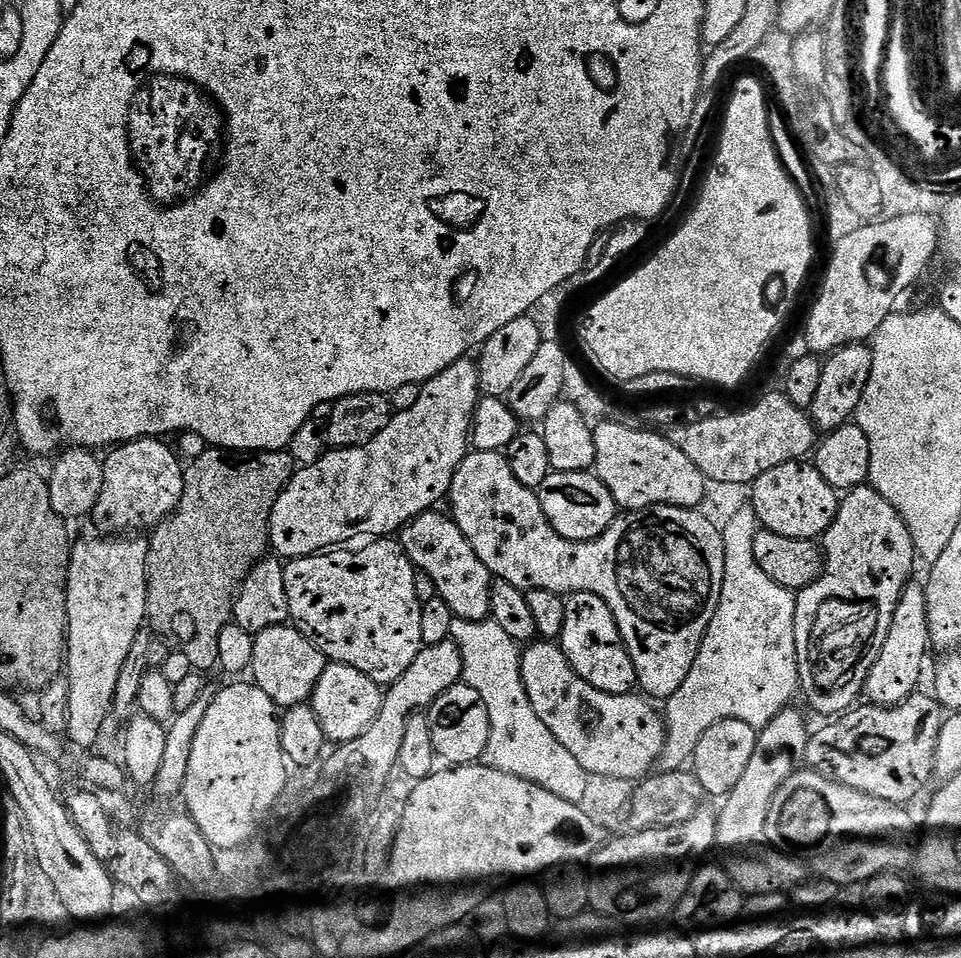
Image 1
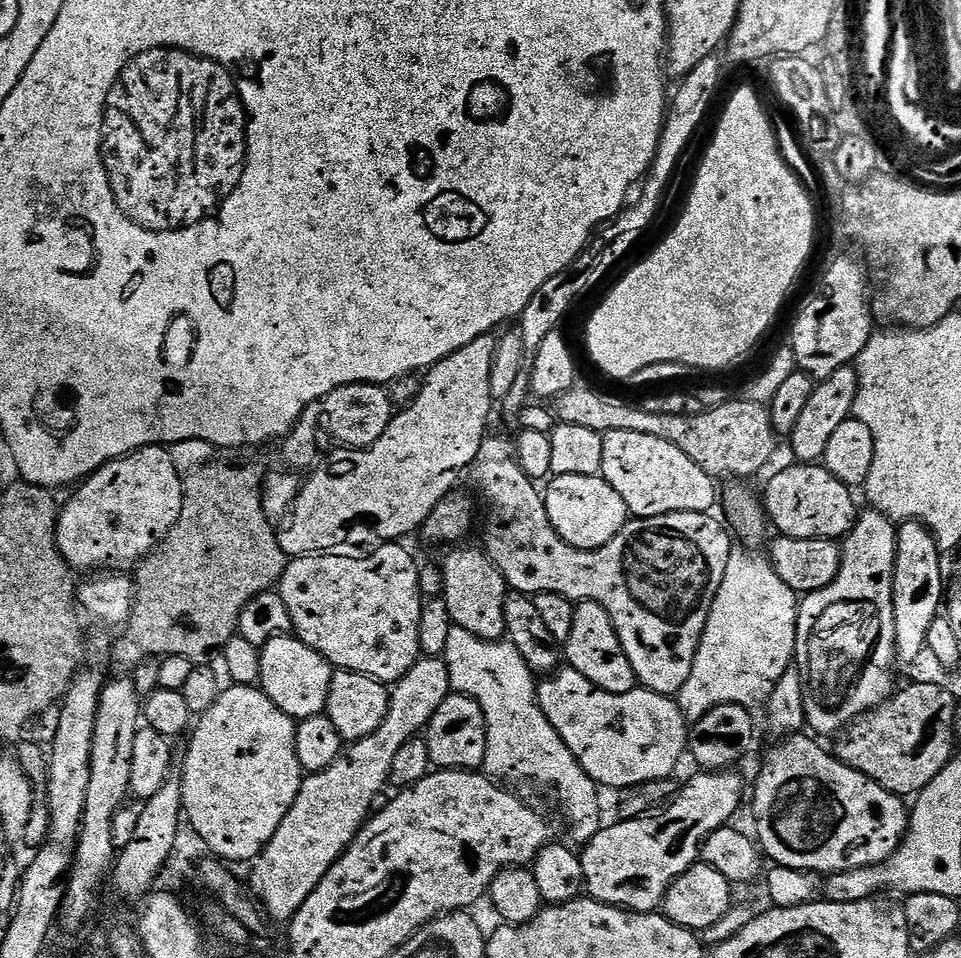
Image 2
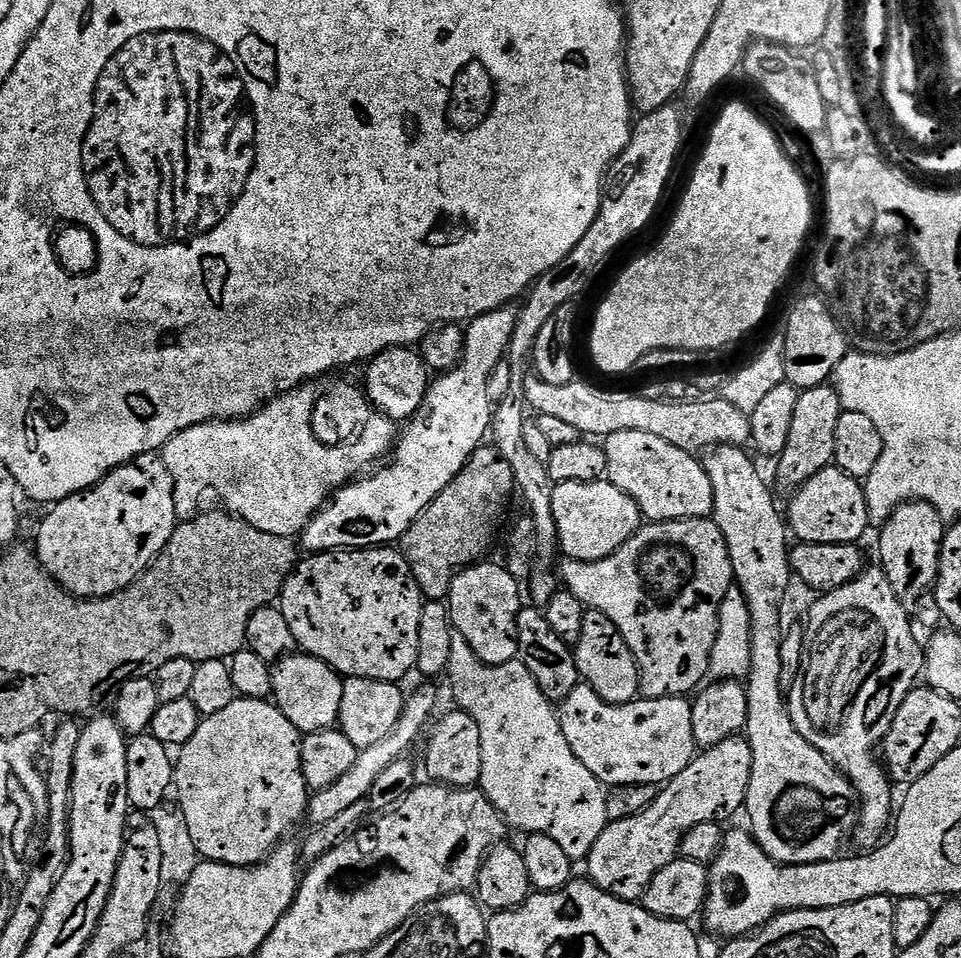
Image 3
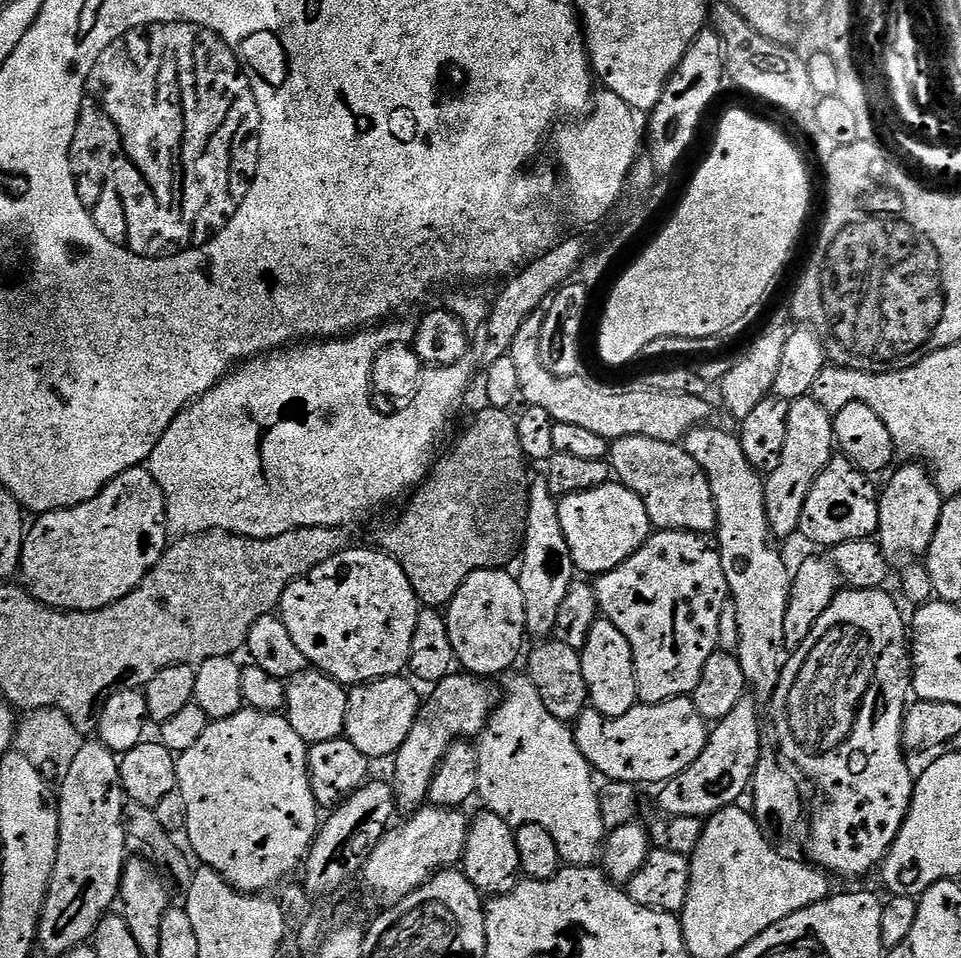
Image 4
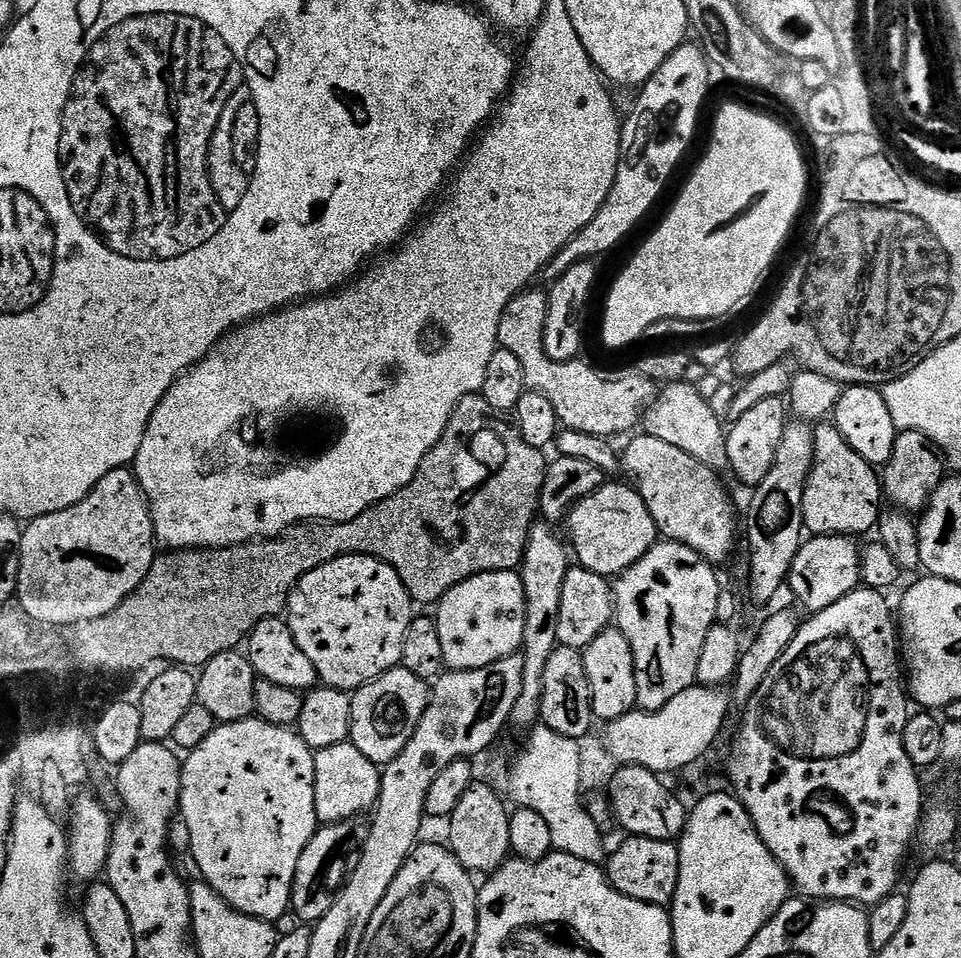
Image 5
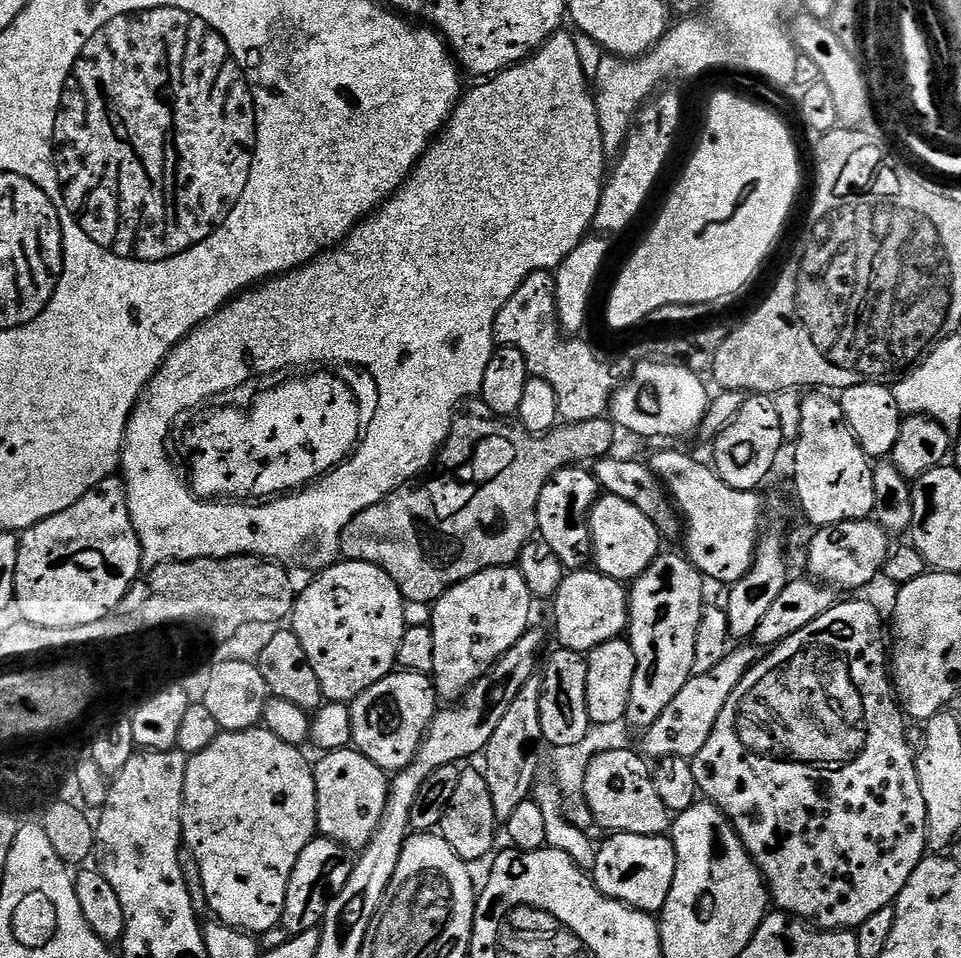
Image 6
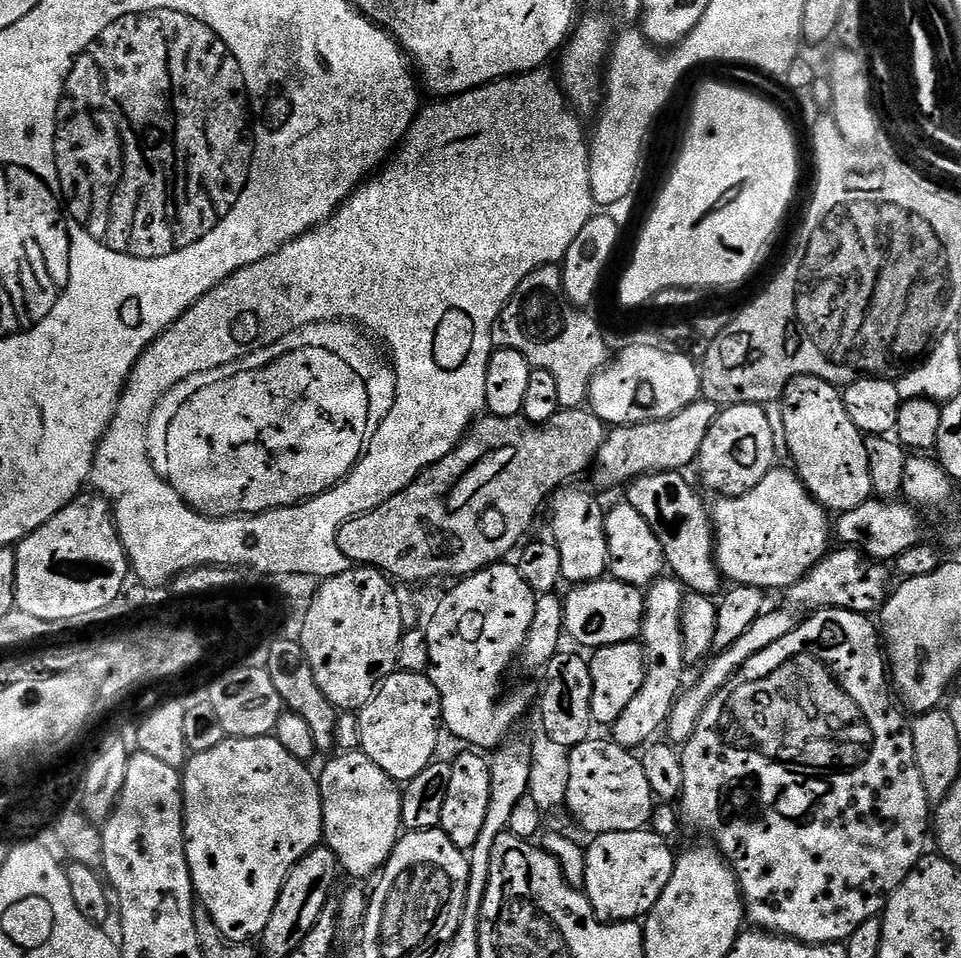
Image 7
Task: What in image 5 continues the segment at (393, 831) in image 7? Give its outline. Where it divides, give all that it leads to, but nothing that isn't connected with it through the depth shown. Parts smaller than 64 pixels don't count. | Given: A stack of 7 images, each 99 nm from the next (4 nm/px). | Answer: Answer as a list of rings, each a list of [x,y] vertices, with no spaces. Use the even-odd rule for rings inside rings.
[[[351,742],[338,746],[326,746],[315,753],[316,777],[314,778],[314,810],[316,819],[321,825],[340,824],[344,820],[354,820],[363,817],[363,812],[371,813],[376,807],[376,800],[380,797],[381,769],[362,750],[358,750]]]

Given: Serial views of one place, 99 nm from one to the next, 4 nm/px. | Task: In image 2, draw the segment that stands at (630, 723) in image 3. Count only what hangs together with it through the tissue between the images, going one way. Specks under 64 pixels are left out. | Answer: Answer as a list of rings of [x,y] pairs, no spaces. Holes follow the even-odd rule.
[[[564,666],[539,681],[536,697],[550,726],[558,730],[562,742],[566,742],[582,770],[586,770],[586,774],[590,774],[590,778],[605,789],[623,790],[635,784],[667,780],[688,752],[690,722],[682,714],[679,703],[671,696],[649,692],[643,686],[626,694],[610,694],[594,686],[594,682],[578,674],[578,670]]]

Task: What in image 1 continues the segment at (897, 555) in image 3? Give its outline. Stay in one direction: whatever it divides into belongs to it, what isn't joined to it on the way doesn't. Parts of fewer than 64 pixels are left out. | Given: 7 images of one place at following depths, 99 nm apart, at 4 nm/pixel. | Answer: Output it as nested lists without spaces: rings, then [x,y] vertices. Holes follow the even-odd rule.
[[[910,582],[902,590],[898,598],[898,606],[894,606],[890,634],[886,642],[882,642],[882,650],[878,650],[878,658],[874,658],[874,666],[870,666],[870,674],[866,678],[863,690],[863,695],[869,704],[900,704],[921,687],[920,675],[924,672],[924,663],[928,660],[932,639],[926,616],[925,585],[916,583]]]

